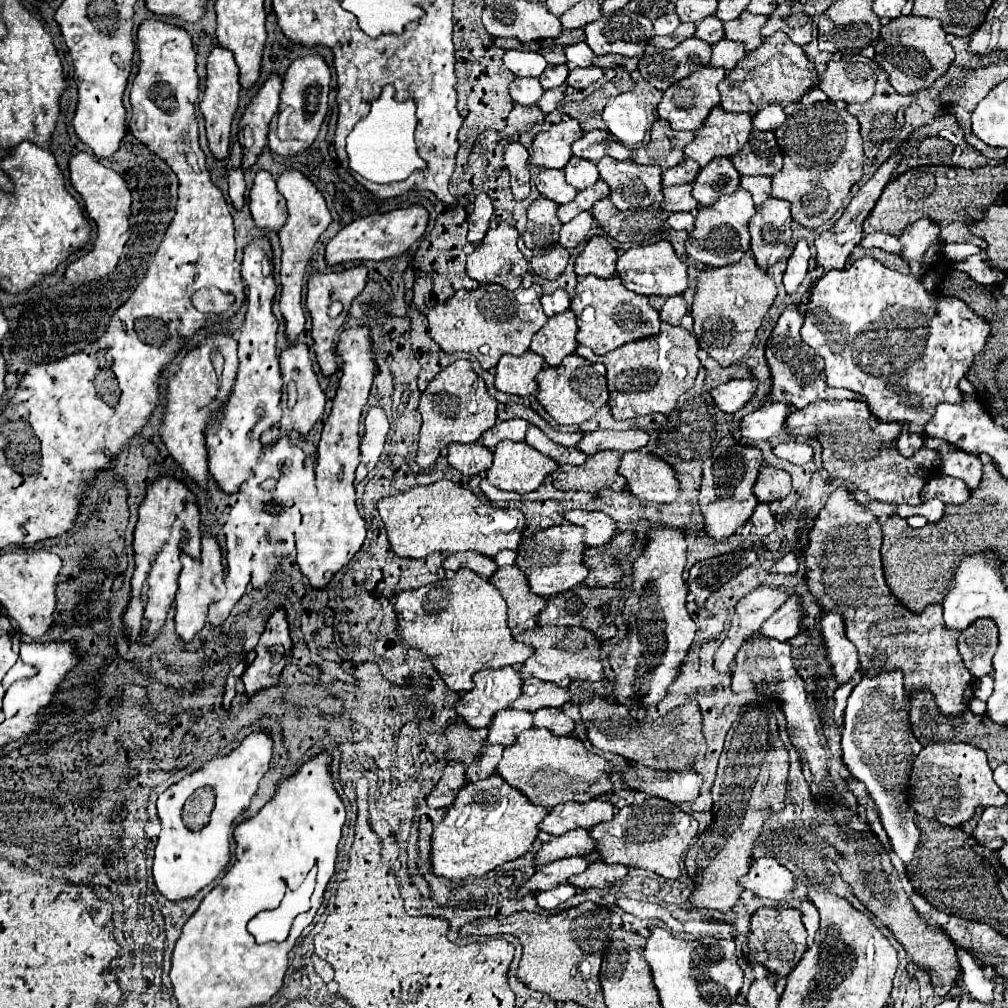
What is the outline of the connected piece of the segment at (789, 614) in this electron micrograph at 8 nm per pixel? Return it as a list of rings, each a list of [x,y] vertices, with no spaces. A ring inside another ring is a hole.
[[[791,595],[785,605],[775,611],[763,625],[761,625],[761,633],[765,637],[773,637],[773,639],[779,639],[779,641],[789,641],[793,639],[799,631],[801,631],[801,625],[803,625],[803,603],[801,603],[801,595]]]

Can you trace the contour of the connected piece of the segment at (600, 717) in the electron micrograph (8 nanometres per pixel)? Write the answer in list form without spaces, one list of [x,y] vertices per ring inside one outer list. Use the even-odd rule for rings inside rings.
[[[585,695],[581,699],[581,717],[587,727],[589,741],[603,751],[619,753],[629,761],[659,769],[659,771],[679,771],[689,769],[695,761],[705,757],[707,743],[703,735],[703,713],[695,699],[687,699],[681,707],[671,709],[665,717],[653,721],[637,721],[629,711],[599,695]]]

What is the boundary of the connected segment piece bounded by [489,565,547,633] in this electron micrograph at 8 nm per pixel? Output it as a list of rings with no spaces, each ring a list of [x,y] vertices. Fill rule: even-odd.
[[[499,567],[489,583],[495,585],[507,601],[509,607],[509,627],[513,633],[521,633],[537,627],[537,615],[547,607],[547,599],[533,593],[527,577],[521,569]]]

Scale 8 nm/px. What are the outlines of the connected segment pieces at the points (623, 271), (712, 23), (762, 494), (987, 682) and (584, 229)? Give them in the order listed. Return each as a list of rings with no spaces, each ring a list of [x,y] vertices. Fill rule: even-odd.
[[[659,241],[645,247],[631,247],[617,259],[617,273],[627,289],[641,295],[673,297],[673,295],[683,295],[689,287],[687,265],[675,255],[675,249],[669,241]]]
[[[707,17],[707,21],[701,21],[697,25],[697,31],[695,31],[695,37],[697,39],[703,39],[707,43],[717,43],[721,39],[725,39],[725,31],[723,31],[723,21],[717,19],[717,17]]]
[[[763,465],[753,491],[755,491],[755,497],[761,503],[763,501],[771,503],[775,499],[783,499],[791,491],[791,475],[787,471],[783,471],[783,469]]]
[[[985,675],[975,683],[975,697],[979,697],[981,701],[987,701],[991,693],[993,693],[993,679]]]
[[[591,211],[579,213],[573,221],[569,221],[569,223],[563,225],[559,243],[561,243],[565,249],[573,251],[579,243],[585,241],[585,237],[587,237],[587,233],[589,233],[589,229],[591,229],[593,225],[595,225],[595,217],[591,215]]]

